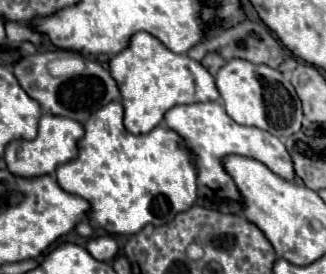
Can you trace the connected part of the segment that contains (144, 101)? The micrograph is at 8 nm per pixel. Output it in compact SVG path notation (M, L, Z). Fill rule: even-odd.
M138 32L136 36L132 36L132 44L110 60L110 72L120 84L124 126L132 134L152 132L164 120L164 114L178 104L208 100L214 102L220 98L214 76L200 62L192 60L186 54L176 54L168 50L156 36L148 32Z

